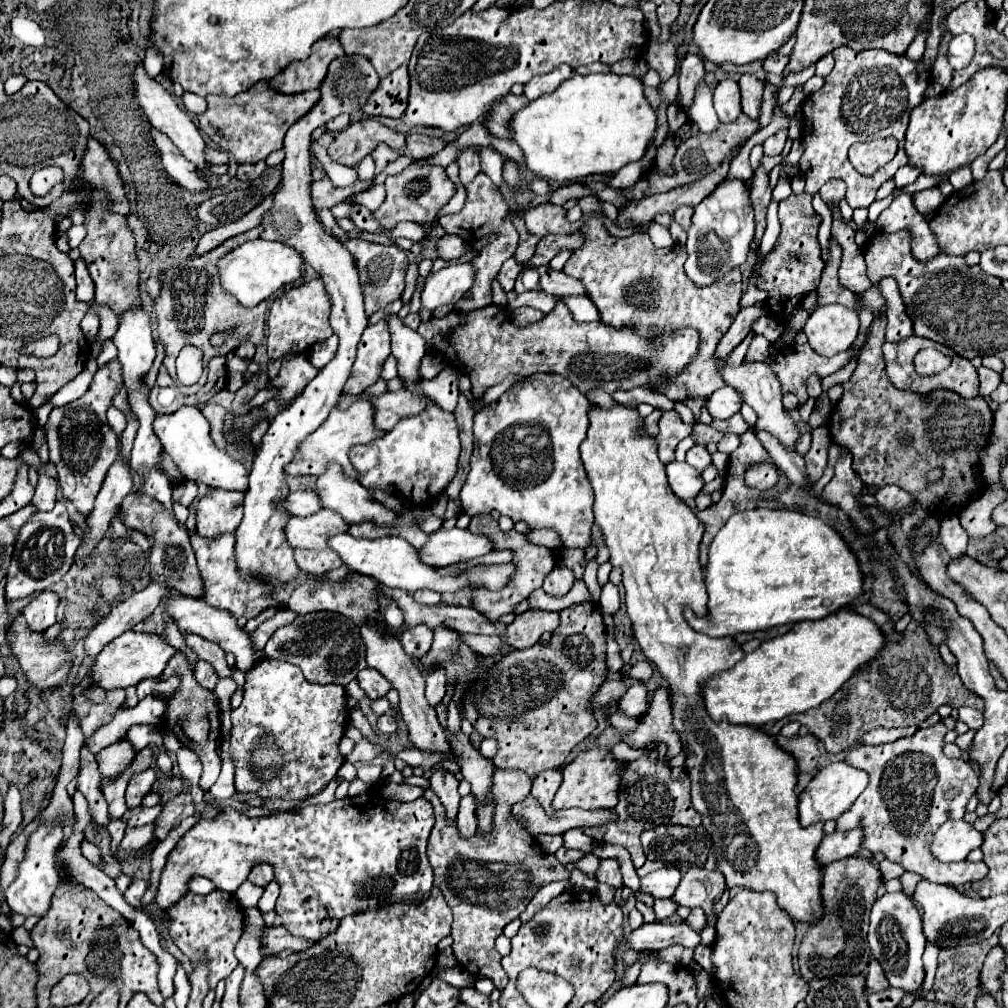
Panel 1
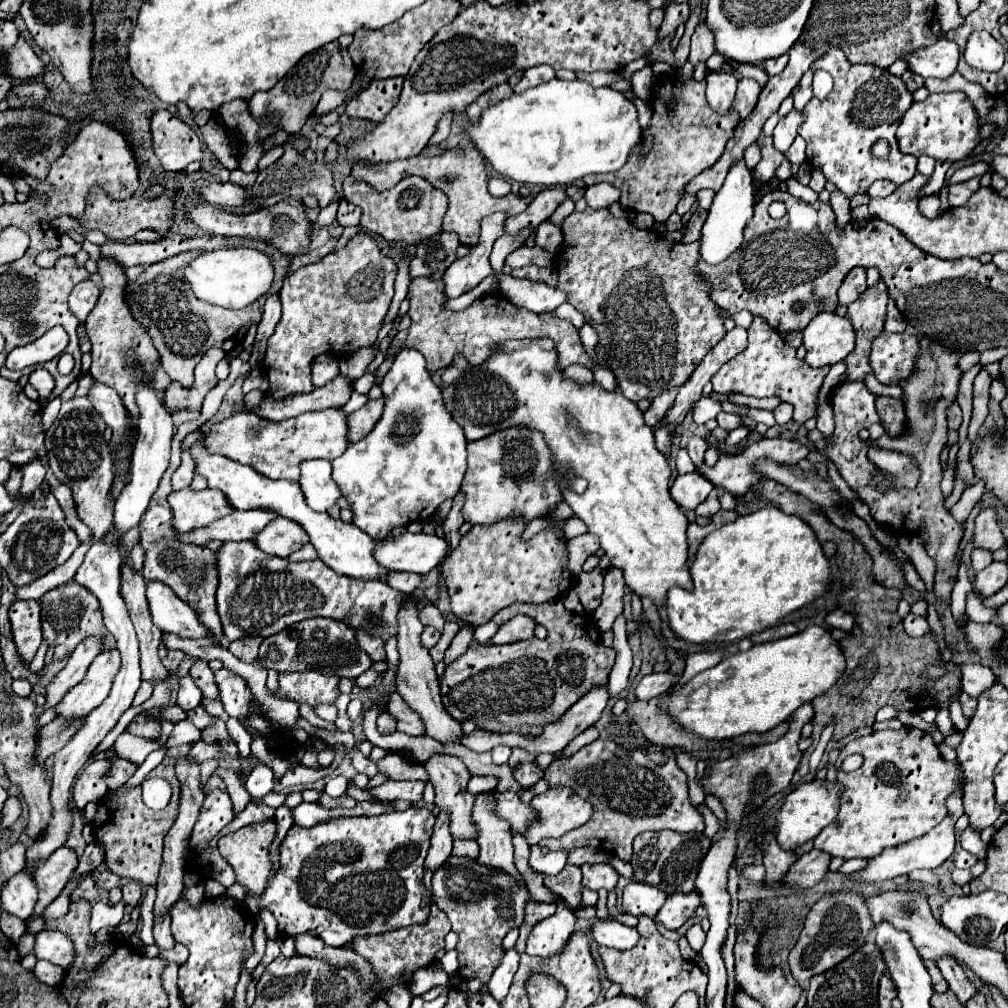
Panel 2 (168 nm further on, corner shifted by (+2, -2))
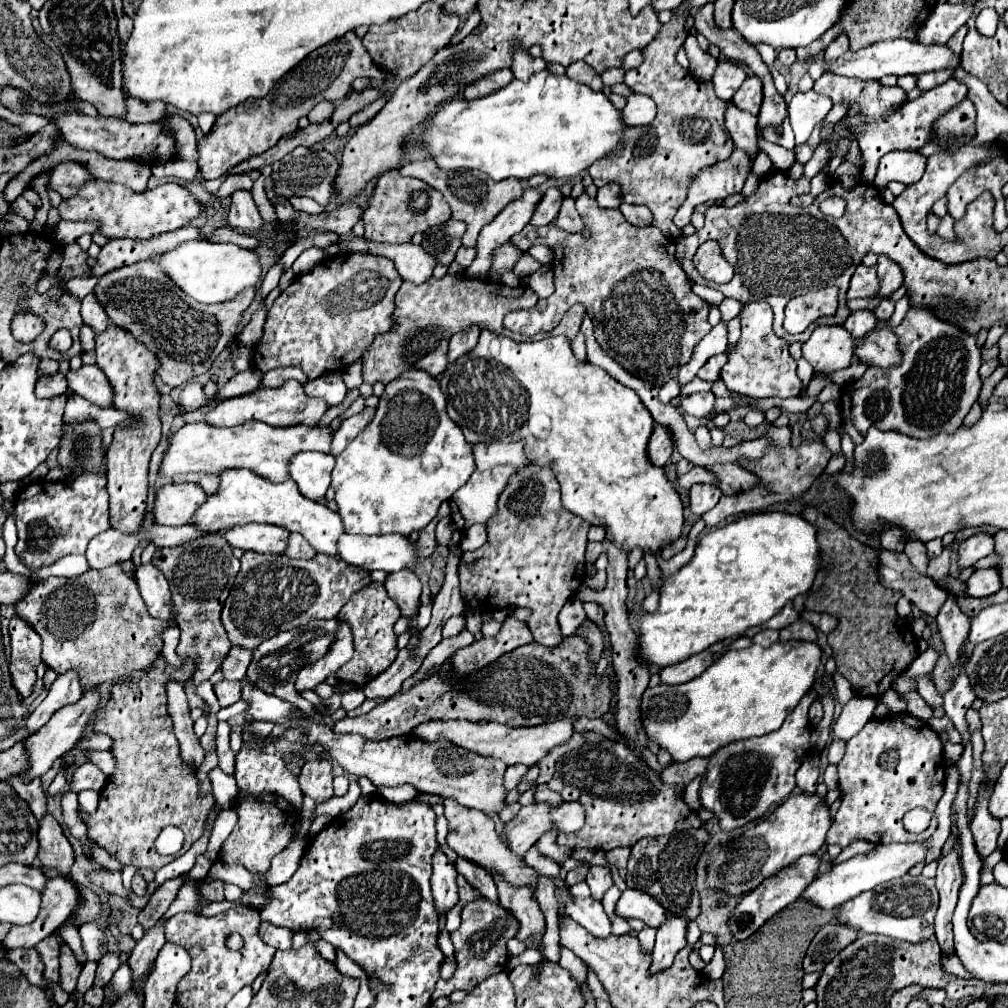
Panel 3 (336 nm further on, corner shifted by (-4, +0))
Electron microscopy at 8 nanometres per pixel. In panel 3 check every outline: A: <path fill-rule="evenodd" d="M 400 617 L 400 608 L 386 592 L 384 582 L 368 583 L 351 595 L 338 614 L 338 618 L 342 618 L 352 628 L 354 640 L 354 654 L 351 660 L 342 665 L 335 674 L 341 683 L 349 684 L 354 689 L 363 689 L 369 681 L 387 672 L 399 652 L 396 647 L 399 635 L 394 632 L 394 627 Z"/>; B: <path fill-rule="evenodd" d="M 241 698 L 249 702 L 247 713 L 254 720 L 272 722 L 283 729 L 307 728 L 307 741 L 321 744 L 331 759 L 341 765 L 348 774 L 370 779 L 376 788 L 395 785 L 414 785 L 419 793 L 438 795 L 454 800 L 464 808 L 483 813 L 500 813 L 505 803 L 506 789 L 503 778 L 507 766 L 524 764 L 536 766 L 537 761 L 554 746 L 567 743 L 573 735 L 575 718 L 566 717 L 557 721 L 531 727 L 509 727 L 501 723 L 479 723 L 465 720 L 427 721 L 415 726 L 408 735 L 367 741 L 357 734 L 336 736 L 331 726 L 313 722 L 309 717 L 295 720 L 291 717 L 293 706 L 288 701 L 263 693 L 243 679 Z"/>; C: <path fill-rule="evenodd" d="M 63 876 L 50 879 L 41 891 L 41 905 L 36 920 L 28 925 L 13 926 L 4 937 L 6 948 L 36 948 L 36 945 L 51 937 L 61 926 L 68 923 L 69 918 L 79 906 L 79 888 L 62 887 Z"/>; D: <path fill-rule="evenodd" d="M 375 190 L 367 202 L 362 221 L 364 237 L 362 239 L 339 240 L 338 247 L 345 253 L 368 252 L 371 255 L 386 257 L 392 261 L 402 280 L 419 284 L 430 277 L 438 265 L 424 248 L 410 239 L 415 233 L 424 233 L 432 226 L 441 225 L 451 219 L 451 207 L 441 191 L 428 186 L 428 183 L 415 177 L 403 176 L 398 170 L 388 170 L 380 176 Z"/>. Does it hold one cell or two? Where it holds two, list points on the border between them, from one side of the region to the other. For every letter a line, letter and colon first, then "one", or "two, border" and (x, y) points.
A: one
B: two, border (411, 733), (429, 741), (447, 738), (454, 744), (483, 756), (498, 757), (506, 766)
C: one
D: two, border (363, 238), (388, 243), (409, 243)

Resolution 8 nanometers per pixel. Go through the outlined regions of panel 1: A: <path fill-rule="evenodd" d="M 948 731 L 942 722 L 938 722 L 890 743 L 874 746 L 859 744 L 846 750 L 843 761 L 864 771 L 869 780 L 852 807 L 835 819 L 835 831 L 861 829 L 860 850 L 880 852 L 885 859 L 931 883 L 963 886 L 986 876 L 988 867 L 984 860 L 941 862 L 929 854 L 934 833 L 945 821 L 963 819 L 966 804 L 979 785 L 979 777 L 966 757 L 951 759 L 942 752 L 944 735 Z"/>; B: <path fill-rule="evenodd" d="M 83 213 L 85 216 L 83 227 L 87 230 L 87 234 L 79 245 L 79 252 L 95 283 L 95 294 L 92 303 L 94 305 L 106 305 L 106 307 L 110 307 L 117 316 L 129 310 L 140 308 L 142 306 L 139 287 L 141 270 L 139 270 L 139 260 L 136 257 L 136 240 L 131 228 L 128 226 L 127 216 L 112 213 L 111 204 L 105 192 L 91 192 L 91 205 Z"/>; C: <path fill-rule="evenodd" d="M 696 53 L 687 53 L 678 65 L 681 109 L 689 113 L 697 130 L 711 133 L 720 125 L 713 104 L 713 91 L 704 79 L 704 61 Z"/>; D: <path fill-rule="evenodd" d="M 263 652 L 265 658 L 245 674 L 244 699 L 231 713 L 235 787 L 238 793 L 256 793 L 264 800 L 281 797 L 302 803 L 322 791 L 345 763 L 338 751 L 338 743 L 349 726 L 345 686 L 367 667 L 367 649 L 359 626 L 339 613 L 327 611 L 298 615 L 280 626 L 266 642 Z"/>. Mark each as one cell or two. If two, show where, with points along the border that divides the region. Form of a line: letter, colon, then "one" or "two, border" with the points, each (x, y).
A: one
B: one
C: two, border (703, 77), (696, 84), (692, 101), (689, 104), (689, 112)
D: two, border (265, 658), (276, 658), (294, 664), (312, 682), (335, 682), (344, 686)

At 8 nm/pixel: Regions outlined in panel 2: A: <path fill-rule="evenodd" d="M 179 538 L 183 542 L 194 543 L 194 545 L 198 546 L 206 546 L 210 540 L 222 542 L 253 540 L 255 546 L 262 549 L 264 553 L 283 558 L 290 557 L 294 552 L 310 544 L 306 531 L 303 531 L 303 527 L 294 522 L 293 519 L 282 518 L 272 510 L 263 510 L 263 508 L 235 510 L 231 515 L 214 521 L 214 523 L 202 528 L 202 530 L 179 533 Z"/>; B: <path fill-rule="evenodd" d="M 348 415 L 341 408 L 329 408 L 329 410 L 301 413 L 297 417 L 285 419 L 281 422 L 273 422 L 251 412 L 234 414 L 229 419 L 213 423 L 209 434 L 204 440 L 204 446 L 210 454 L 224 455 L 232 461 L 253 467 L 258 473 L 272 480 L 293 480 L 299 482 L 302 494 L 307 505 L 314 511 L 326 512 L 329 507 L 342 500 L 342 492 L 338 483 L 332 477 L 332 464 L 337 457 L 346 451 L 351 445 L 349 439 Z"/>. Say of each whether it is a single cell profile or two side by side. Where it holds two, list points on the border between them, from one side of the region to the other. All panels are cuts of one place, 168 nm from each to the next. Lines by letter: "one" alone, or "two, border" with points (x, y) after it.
A: two, border (279, 517), (275, 517), (269, 522), (253, 539)
B: two, border (330, 462), (327, 459), (317, 458), (305, 460), (299, 466), (299, 481)

